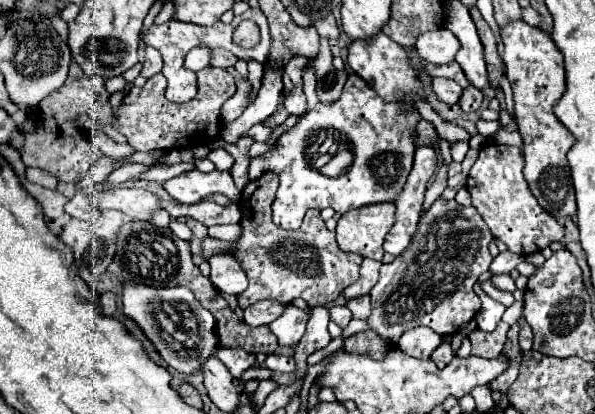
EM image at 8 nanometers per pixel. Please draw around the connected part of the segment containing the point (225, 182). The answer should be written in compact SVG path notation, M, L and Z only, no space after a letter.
M193 170L163 182L163 188L181 204L197 204L211 194L223 194L235 201L241 194L230 173L219 170L213 170L209 174Z

